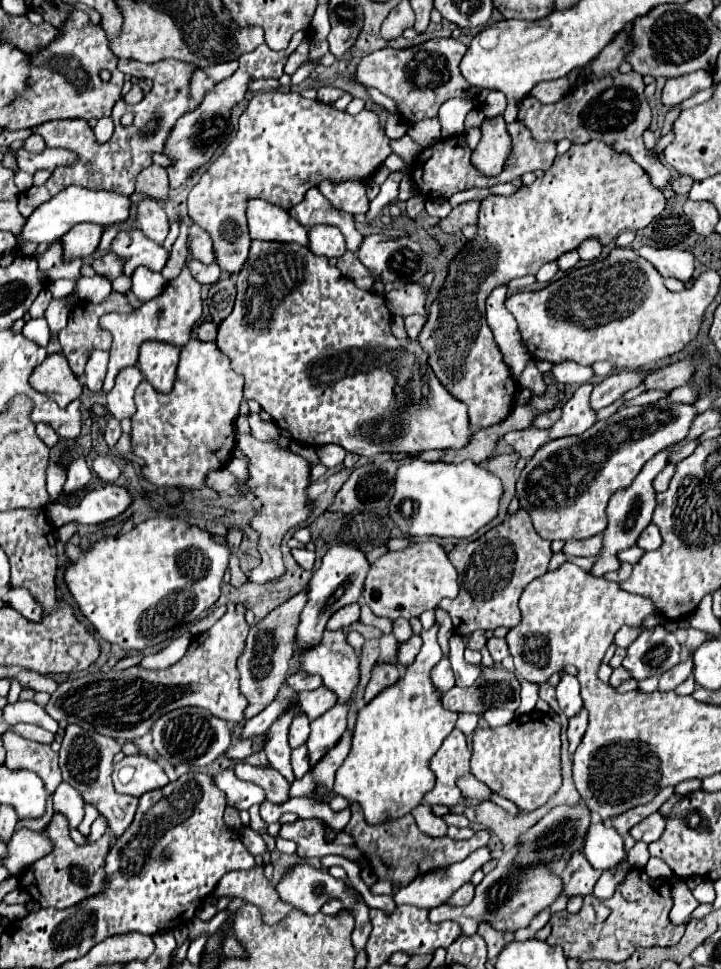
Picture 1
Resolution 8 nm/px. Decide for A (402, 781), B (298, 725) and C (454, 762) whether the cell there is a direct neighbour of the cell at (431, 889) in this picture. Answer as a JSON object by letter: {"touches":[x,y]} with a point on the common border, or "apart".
{"A":"apart","B":"apart","C":"apart"}

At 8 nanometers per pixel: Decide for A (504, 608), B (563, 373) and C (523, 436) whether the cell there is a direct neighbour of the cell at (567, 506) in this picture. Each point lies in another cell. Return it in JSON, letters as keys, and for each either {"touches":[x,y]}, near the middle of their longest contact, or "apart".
{"A":{"touches":[533,526]},"B":"apart","C":{"touches":[537,450]}}

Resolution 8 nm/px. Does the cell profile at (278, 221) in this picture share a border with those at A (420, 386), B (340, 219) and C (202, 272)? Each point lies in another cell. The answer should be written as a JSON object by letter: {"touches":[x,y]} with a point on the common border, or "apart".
{"A":{"touches":[280,241]},"B":{"touches":[296,220]},"C":"apart"}

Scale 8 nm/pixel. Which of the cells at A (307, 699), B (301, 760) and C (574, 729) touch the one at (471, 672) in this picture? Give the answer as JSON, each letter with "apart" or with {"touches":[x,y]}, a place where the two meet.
{"A":"apart","B":"apart","C":"apart"}

